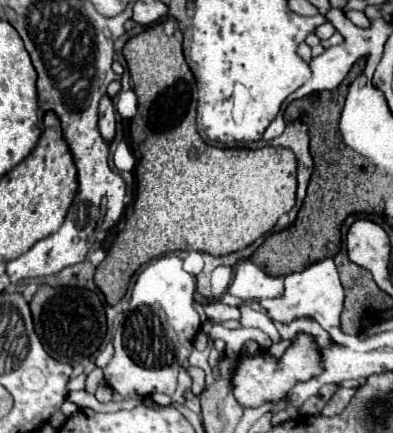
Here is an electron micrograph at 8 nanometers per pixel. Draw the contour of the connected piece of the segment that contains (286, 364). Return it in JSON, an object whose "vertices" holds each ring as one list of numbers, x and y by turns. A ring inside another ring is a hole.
{"vertices":[[299,335,299,339,287,349,283,359,279,359,279,361,275,361,269,353,261,353,261,351,255,357,243,357,233,375,233,391,235,391,237,401,243,407,259,407,265,401,279,403,287,397,287,391,297,381,305,381,317,373,321,373,319,349,315,347,315,343,309,335]]}

